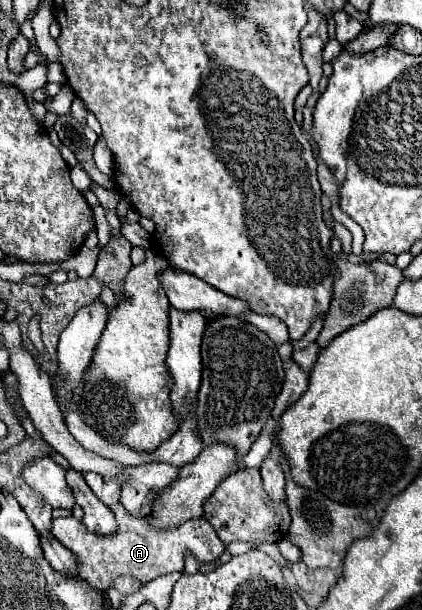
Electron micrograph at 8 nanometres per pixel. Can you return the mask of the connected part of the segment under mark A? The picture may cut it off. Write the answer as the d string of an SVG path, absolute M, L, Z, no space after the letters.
M112 504L110 508L118 522L118 532L114 536L92 534L74 516L52 520L52 534L64 548L68 548L76 556L78 576L84 578L96 590L106 592L112 586L112 580L118 576L132 576L142 582L150 582L162 574L182 572L186 552L190 552L198 562L212 562L220 558L220 554L226 548L224 542L216 536L212 524L208 524L206 516L192 518L184 522L180 528L160 532L152 528L146 518L130 516L124 508L120 508L120 504Z

